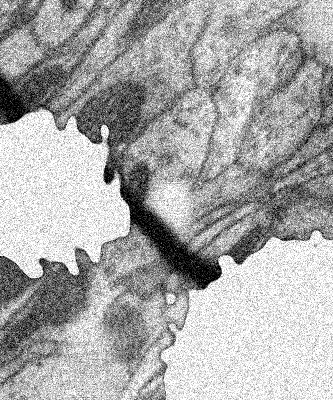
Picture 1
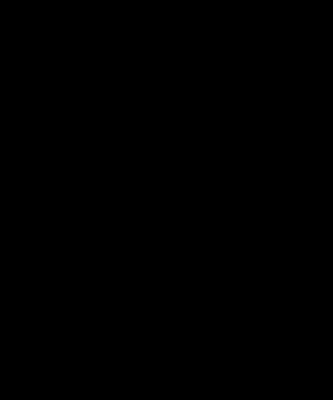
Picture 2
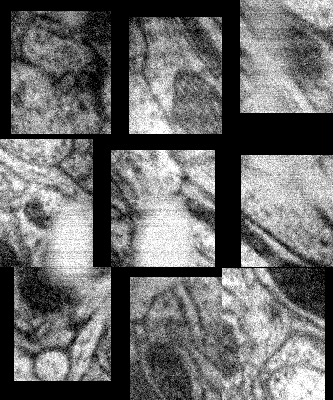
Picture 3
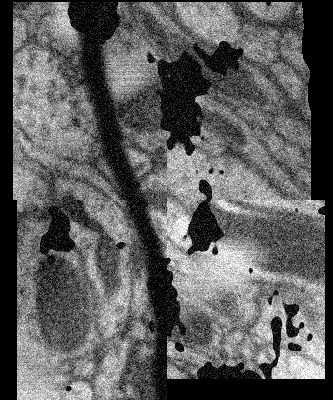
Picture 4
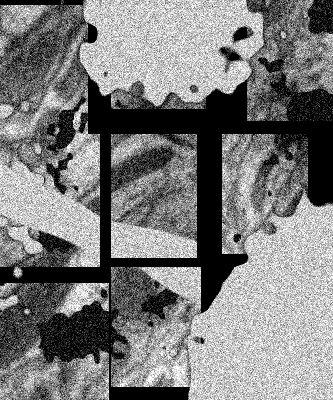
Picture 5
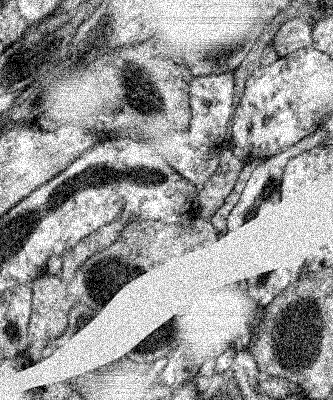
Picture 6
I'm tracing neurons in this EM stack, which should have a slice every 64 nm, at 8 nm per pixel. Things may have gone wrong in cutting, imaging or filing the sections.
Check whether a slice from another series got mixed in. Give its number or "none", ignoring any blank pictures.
none

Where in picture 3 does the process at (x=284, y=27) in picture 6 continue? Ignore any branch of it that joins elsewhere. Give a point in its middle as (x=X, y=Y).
(x=42, y=48)

